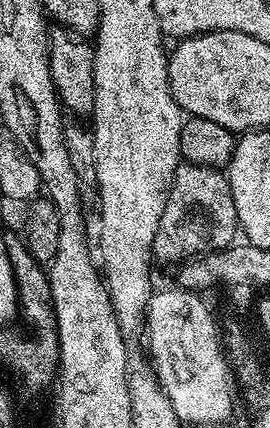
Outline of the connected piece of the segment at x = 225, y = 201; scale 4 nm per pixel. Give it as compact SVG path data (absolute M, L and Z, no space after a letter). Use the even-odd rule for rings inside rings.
M180 162L171 182L171 192L157 225L157 237L151 246L154 258L163 263L178 265L196 255L216 253L236 242L235 231L240 230L233 193L226 174L218 167L202 167Z

